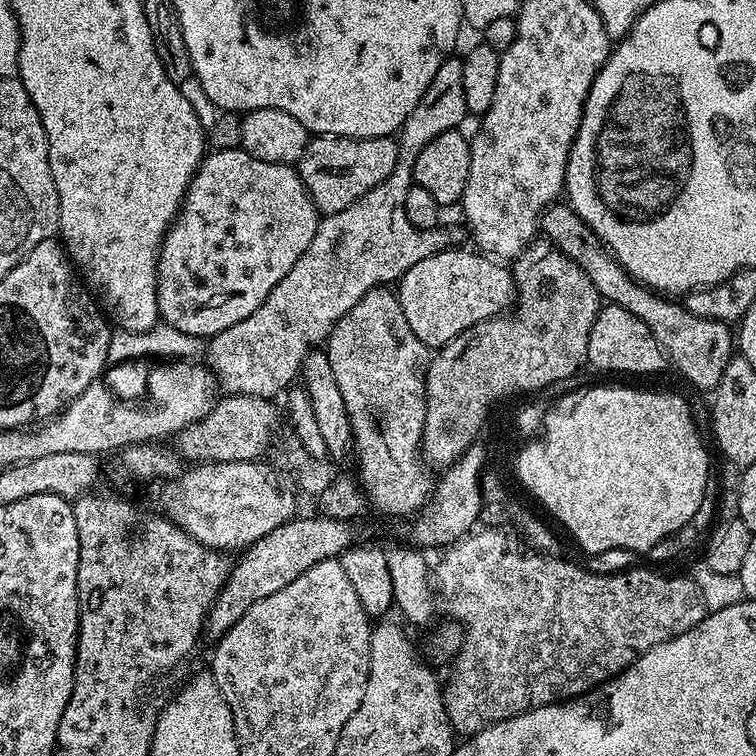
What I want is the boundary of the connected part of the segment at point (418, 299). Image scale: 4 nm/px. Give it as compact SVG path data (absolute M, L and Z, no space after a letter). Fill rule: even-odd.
M454 248L435 252L430 258L422 258L422 262L414 262L414 266L410 266L398 281L402 314L406 314L406 322L410 322L410 330L418 334L418 338L429 350L440 349L444 344L450 343L456 335L462 334L476 323L511 309L516 299L513 275L503 263L497 262L491 255L481 254L476 250L463 252L460 248Z

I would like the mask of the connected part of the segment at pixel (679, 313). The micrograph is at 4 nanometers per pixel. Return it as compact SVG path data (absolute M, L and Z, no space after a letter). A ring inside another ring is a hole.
M553 202L540 213L538 228L543 239L554 245L566 257L582 268L586 276L597 288L598 294L608 304L616 304L630 314L634 314L654 334L654 338L664 349L665 357L696 388L714 390L726 370L728 361L734 355L734 332L720 320L700 318L690 314L683 303L644 287L640 281L624 271L624 267L613 258L607 246L598 238L576 211L564 202Z

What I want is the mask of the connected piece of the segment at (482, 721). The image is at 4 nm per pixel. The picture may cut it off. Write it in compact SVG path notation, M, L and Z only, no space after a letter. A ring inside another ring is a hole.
M488 528L485 532L481 530L473 531L462 540L443 549L440 561L434 564L434 587L438 593L439 603L448 611L447 615L451 619L458 620L464 624L464 641L454 660L450 664L452 677L448 684L443 685L444 709L448 715L448 725L453 733L467 738L480 732L483 728L489 728L492 724L502 722L511 716L520 716L523 712L529 712L532 708L541 708L547 704L559 704L562 700L571 700L574 696L583 696L584 693L599 688L601 684L620 675L625 668L637 660L646 650L658 646L675 636L686 634L698 622L702 622L706 615L706 609L702 602L702 594L698 594L698 586L695 579L683 580L680 576L659 576L651 567L640 568L633 566L627 571L612 572L610 574L591 572L587 567L579 568L576 564L571 564L568 558L558 556L537 556L531 550L521 550L519 547L511 548L504 544L504 536L494 529Z

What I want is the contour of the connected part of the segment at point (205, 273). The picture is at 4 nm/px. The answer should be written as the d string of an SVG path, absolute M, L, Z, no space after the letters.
M242 147L209 151L197 166L196 173L192 176L192 181L189 182L188 188L184 192L184 200L176 211L176 217L169 224L168 231L164 233L164 241L160 244L160 256L156 259L156 297L158 298L160 320L174 326L174 330L182 330L191 336L211 338L222 330L250 318L250 314L254 314L254 310L258 310L258 306L262 306L262 302L270 294L270 290L274 290L274 286L278 282L282 282L282 278L291 270L294 262L304 253L306 246L314 238L317 223L316 204L304 188L299 171L291 163L266 162L262 158L254 158Z

